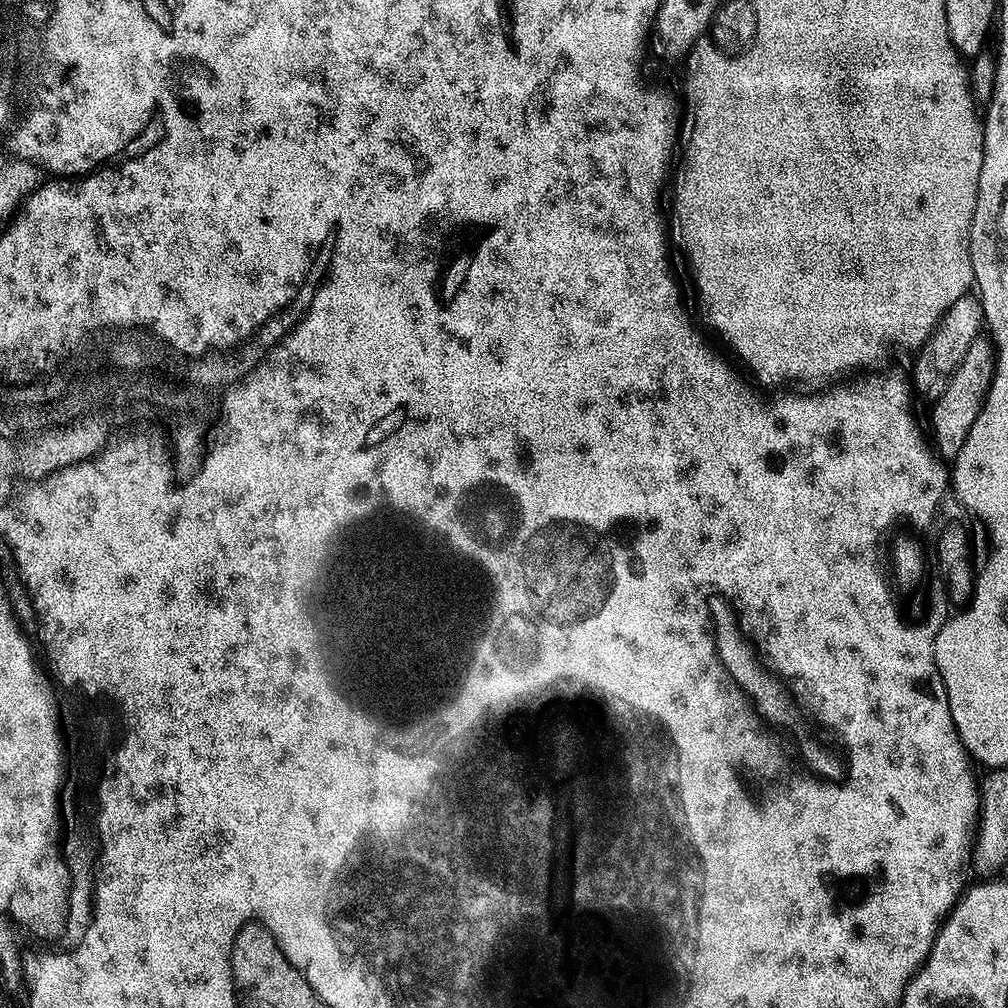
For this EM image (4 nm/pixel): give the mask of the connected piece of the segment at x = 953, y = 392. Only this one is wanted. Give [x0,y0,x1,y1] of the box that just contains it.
[930,334,996,458]

